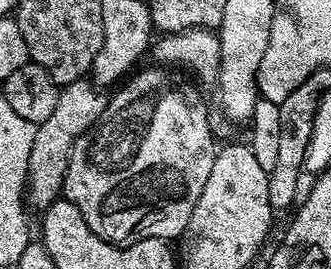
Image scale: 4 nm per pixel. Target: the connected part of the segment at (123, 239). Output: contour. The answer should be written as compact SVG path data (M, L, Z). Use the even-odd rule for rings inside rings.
M139 68L117 90L119 93L107 100L106 110L98 116L98 124L91 127L84 135L80 135L80 139L76 139L76 143L72 147L72 155L68 159L68 171L64 175L61 196L78 208L80 215L84 215L84 223L88 223L88 227L92 227L92 231L96 235L100 235L100 239L110 241L113 245L131 245L144 239L160 239L169 242L170 237L174 237L174 239L181 238L183 231L188 227L188 219L192 216L192 209L196 205L196 201L200 199L200 193L204 190L204 183L207 182L208 175L211 174L212 170L216 144L214 145L214 133L210 130L210 117L206 114L205 107L198 101L189 101L174 86L174 81L170 78L171 70L169 68L154 68L158 69Z

